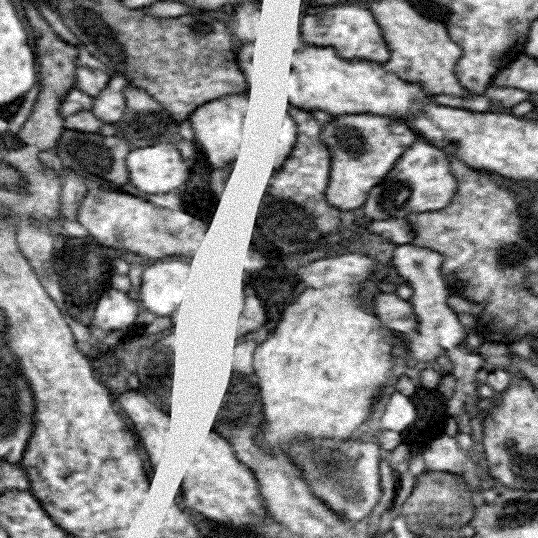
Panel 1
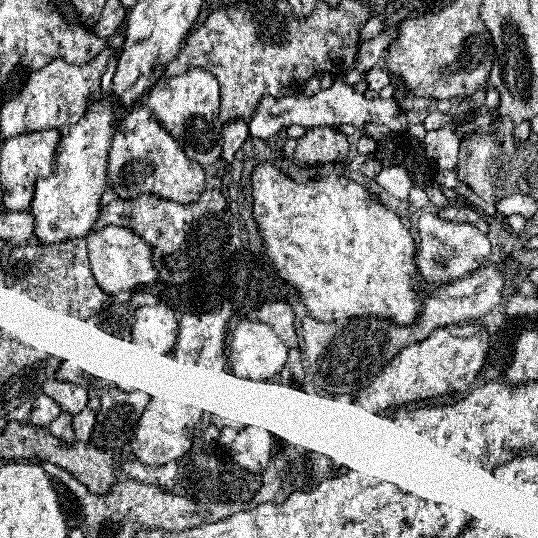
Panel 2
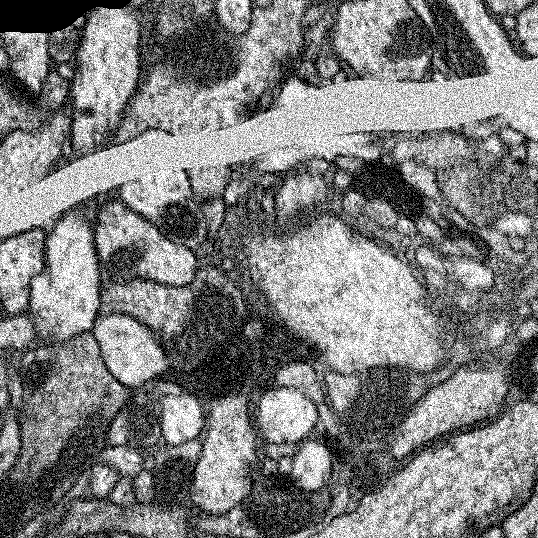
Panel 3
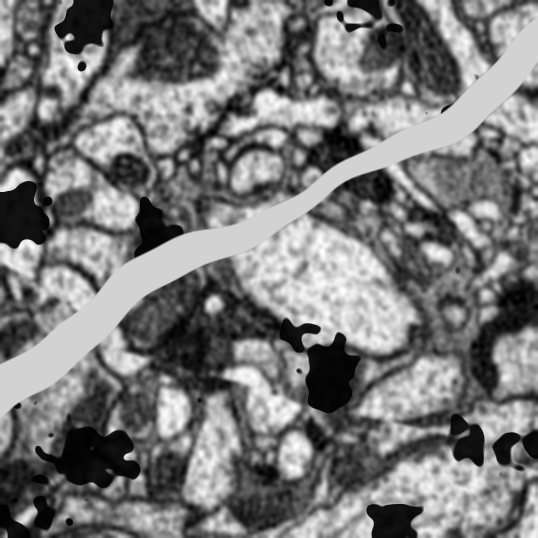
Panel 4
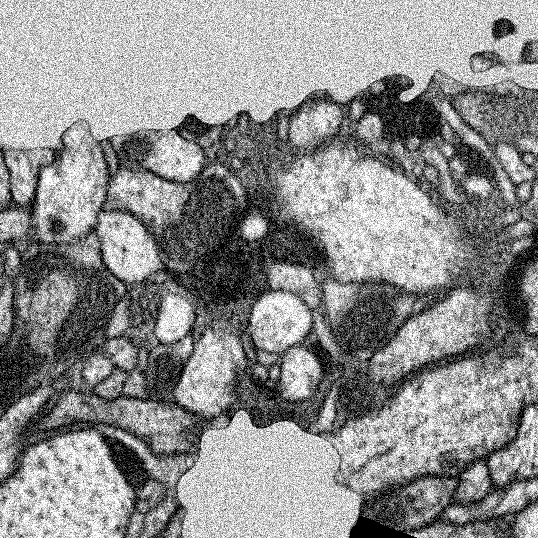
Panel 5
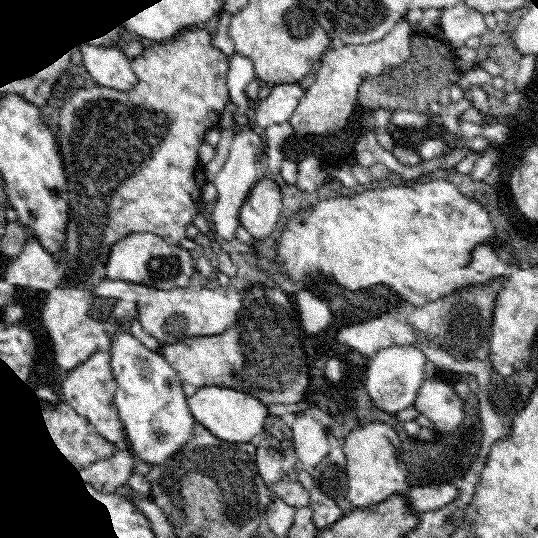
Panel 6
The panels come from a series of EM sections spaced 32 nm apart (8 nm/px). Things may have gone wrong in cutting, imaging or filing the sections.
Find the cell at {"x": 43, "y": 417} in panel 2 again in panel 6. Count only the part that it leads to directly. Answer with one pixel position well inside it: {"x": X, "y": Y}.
{"x": 281, "y": 518}

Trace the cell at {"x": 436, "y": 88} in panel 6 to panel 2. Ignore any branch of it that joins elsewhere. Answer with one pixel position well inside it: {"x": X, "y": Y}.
{"x": 496, "y": 168}

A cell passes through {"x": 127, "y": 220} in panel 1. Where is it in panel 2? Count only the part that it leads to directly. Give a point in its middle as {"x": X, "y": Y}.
{"x": 165, "y": 431}

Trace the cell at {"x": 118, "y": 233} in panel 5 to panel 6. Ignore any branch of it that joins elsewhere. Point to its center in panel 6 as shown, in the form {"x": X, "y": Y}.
{"x": 234, "y": 416}

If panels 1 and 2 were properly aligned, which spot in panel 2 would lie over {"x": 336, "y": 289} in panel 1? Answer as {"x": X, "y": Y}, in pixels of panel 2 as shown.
{"x": 286, "y": 195}

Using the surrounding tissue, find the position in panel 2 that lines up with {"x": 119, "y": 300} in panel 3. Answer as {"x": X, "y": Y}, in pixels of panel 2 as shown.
{"x": 118, "y": 212}

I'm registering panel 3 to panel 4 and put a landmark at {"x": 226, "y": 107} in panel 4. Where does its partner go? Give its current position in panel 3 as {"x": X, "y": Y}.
{"x": 255, "y": 107}

